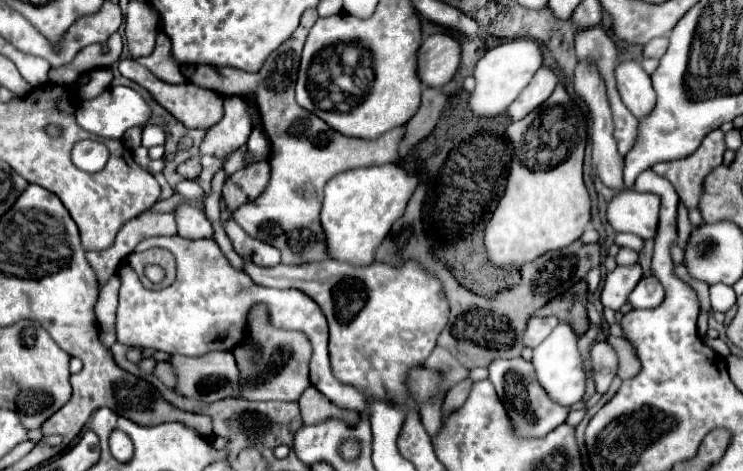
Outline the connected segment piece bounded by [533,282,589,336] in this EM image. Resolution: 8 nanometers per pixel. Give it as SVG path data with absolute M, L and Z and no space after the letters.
M577 282L571 290L551 300L547 306L539 308L533 316L557 316L561 322L567 322L569 326L573 326L575 334L581 336L589 328L585 296L587 296L587 284Z

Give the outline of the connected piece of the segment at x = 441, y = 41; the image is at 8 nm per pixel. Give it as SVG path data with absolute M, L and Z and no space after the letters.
M433 34L419 46L417 74L425 86L441 88L459 66L459 42L449 34Z

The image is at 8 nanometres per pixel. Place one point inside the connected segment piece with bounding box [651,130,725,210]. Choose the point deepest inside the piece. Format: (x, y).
(687, 175)

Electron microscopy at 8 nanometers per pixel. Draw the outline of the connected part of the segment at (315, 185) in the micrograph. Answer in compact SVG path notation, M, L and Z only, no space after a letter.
M309 8L301 16L299 28L293 32L293 38L283 42L265 62L265 66L257 74L237 70L237 96L241 94L245 100L253 100L259 114L263 130L271 140L271 178L263 194L255 202L247 202L239 206L231 214L231 218L251 236L261 242L273 244L281 250L283 264L303 264L303 262L321 262L327 260L327 250L323 242L323 230L319 224L319 210L323 202L323 186L345 170L363 168L363 166L383 166L387 162L395 162L397 144L403 136L403 126L395 128L381 138L359 140L347 138L331 130L323 120L315 114L303 110L295 102L295 80L297 68L301 60L303 42L307 32L317 20L317 10Z

